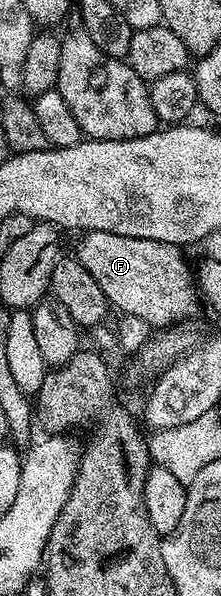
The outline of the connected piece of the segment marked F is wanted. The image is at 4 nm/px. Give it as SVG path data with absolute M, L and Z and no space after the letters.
M85 232L79 238L75 259L90 270L94 282L98 282L102 294L106 294L115 311L117 308L124 316L140 318L156 330L183 325L191 321L188 320L191 316L199 314L201 305L194 283L194 268L191 263L188 265L181 245L109 232Z

